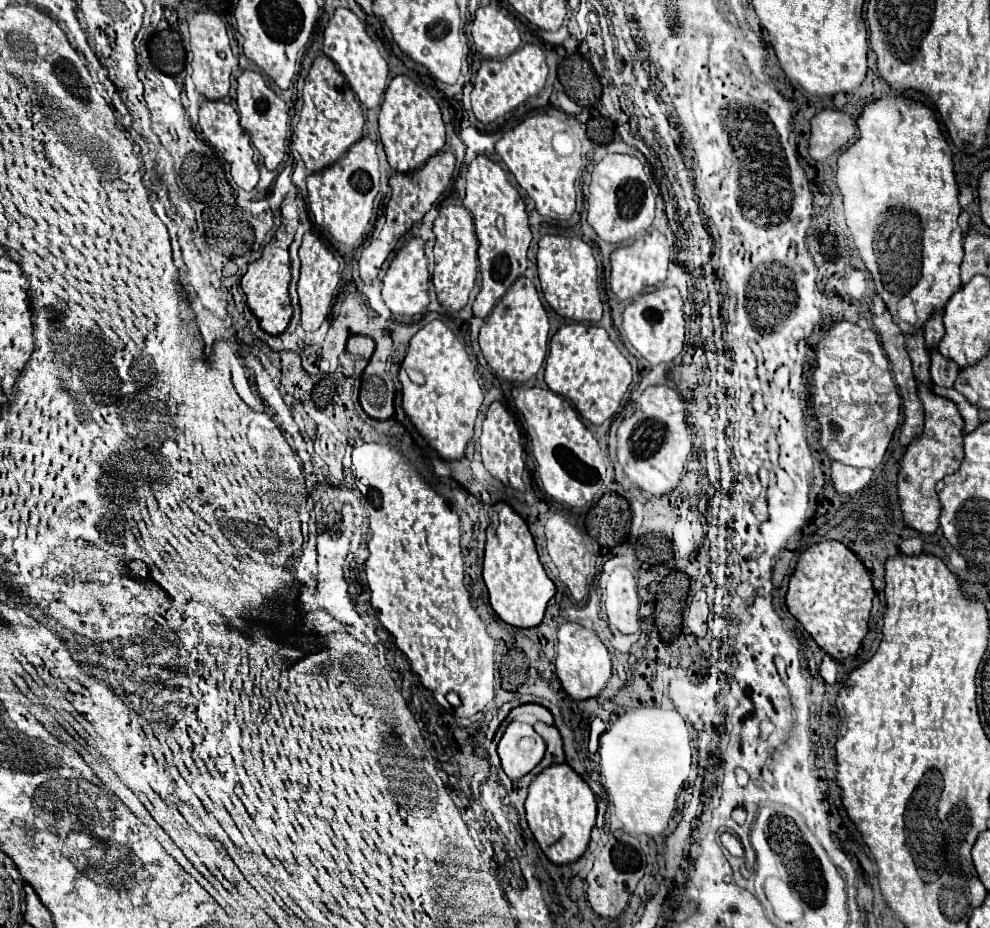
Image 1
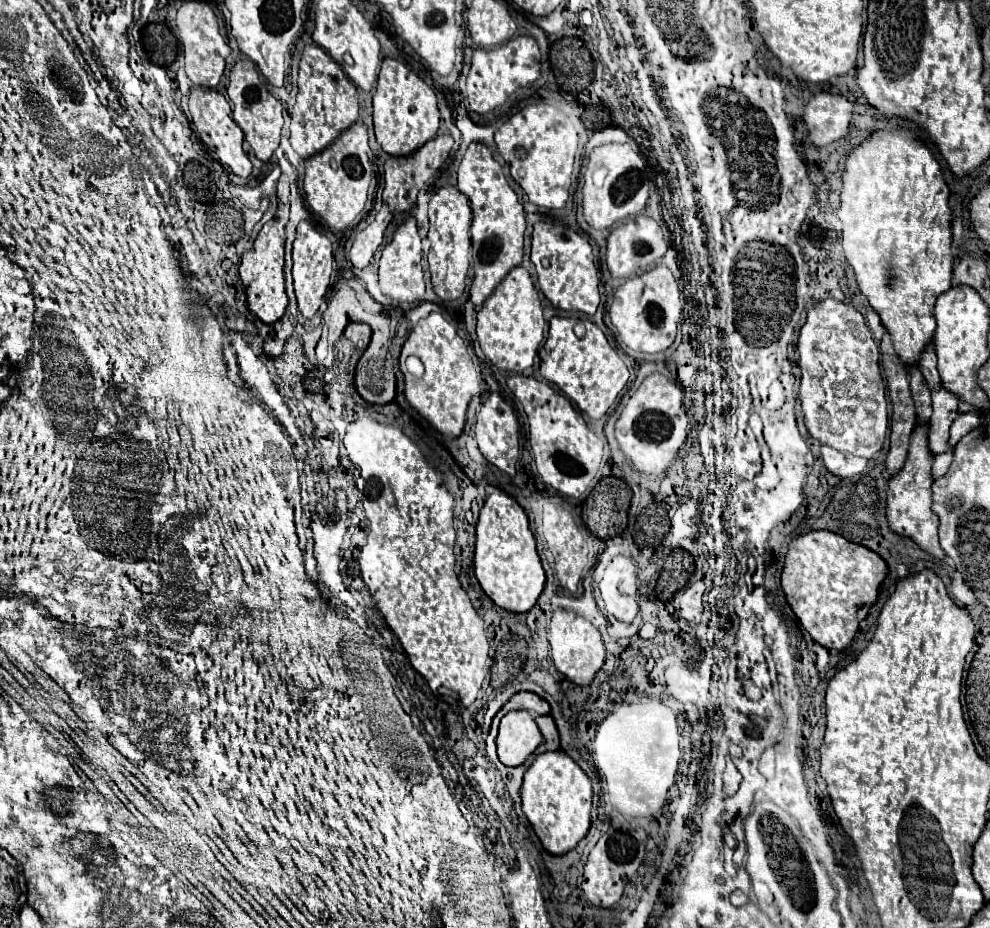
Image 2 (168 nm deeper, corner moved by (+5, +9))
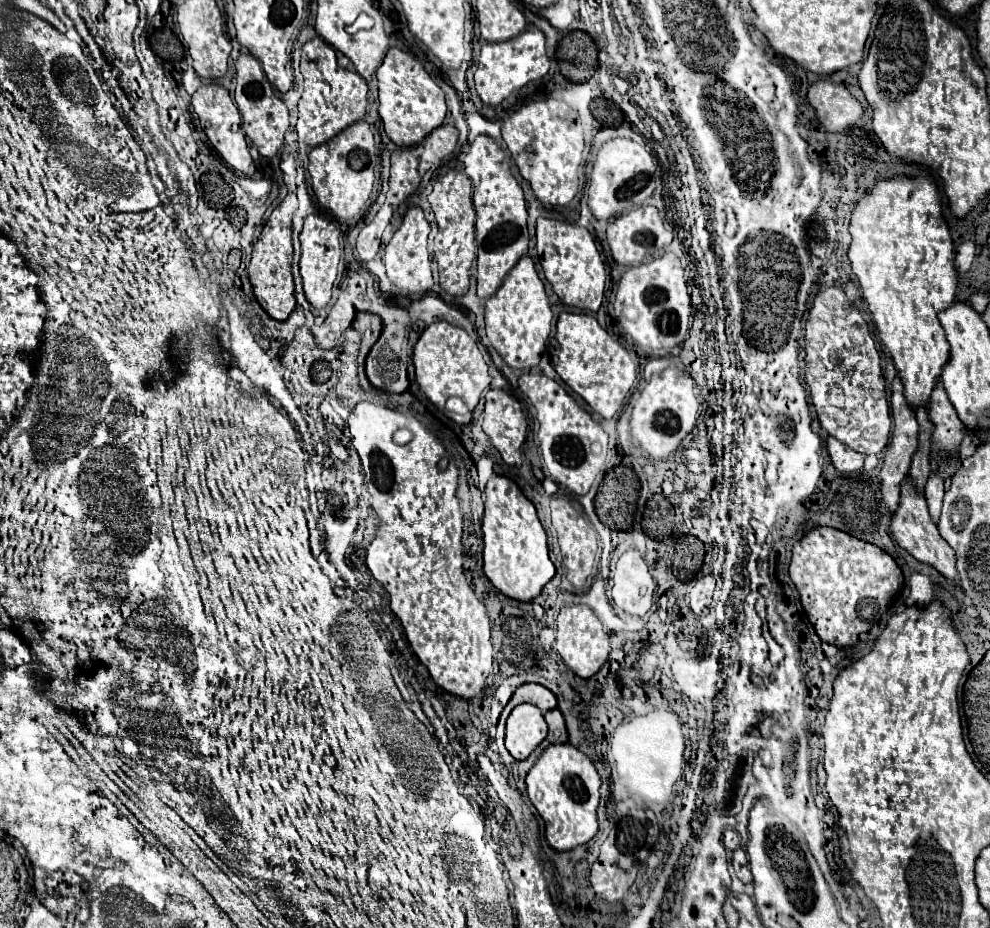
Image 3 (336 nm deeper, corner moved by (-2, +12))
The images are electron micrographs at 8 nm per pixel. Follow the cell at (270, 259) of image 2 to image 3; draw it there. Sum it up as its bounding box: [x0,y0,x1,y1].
[248,193,298,321]

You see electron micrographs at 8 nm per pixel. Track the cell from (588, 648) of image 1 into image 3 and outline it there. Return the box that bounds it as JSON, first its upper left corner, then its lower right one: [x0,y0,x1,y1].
[556,605,610,677]

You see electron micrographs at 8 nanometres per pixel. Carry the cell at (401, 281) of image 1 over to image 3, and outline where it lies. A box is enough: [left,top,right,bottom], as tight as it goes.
[384,207,434,295]

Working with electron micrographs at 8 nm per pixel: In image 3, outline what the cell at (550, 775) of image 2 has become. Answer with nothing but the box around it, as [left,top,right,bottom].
[526,743,600,851]

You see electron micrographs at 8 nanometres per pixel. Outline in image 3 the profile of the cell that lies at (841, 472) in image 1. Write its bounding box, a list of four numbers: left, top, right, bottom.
[828,437,864,473]

